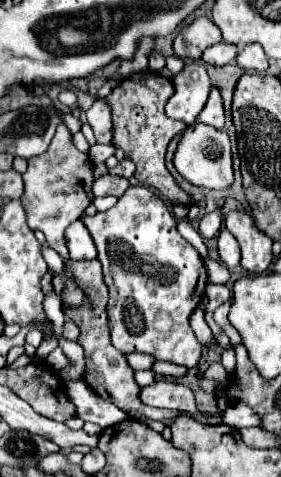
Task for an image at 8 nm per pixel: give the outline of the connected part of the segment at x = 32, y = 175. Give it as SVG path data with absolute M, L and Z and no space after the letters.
M60 113L60 125L46 153L32 157L28 161L28 171L22 175L24 179L24 195L20 197L22 207L28 217L30 229L40 229L46 235L46 243L64 259L70 261L66 247L66 227L84 215L84 209L94 201L92 183L94 183L94 163L86 153L80 153L72 143L72 133L64 125Z

